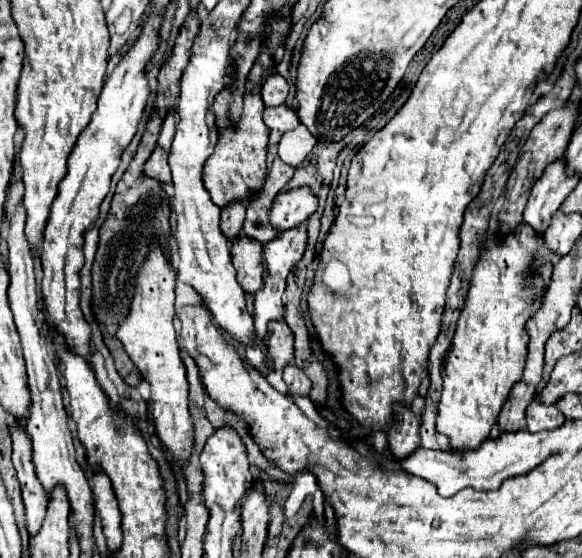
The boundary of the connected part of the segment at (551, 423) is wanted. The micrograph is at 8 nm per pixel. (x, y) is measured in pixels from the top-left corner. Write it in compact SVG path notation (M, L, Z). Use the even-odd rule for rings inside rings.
M533 400L527 408L527 430L537 432L537 430L555 430L565 422L565 416L561 410L551 404L541 404L539 400Z

